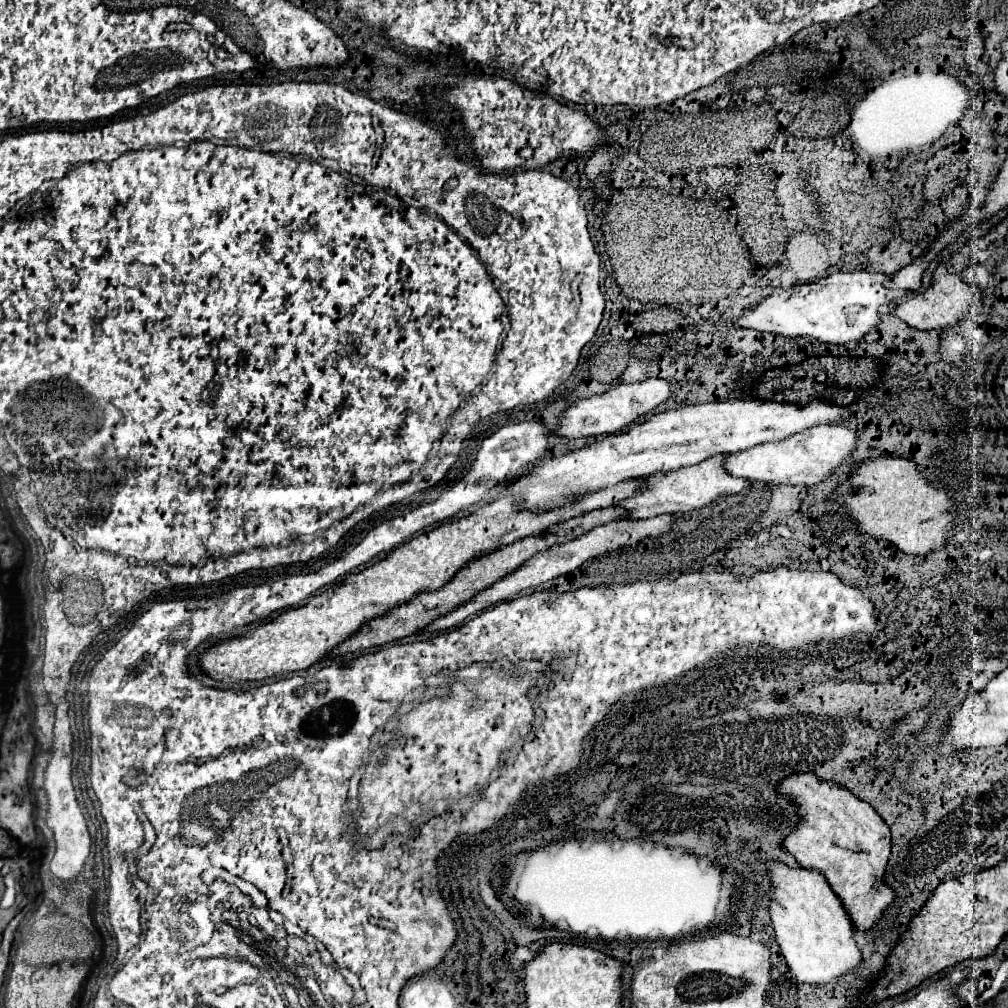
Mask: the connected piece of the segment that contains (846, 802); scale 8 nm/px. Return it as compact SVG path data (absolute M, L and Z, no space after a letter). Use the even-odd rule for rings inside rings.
M812 772L782 780L778 790L798 804L802 816L796 830L784 840L784 848L802 868L812 868L828 880L830 888L844 902L856 928L874 930L886 910L898 900L896 890L882 882L892 848L888 824L870 804L832 782L816 778Z

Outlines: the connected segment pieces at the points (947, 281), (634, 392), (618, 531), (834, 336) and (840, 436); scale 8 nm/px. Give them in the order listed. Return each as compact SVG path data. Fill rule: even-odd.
M964 245L958 252L954 253L950 260L952 267L958 267L958 274L950 274L946 269L946 262L938 265L938 270L934 272L934 284L928 290L922 290L920 294L908 298L904 304L896 308L896 316L902 318L908 326L918 328L918 330L942 330L942 328L952 328L958 324L964 316L972 312L976 306L978 310L984 304L984 292L972 288L968 282L962 279L962 272L965 268L965 260L969 257L970 248Z
M648 378L636 384L618 384L606 394L586 398L574 406L570 406L562 416L562 426L556 430L560 436L580 438L580 436L598 436L598 434L614 434L622 428L638 422L646 414L650 414L660 404L674 398L674 386L662 378Z
M662 514L662 516L648 518L648 520L632 520L632 518L628 518L628 520L618 520L618 522L610 522L610 524L598 526L598 528L590 530L588 534L584 534L584 536L572 540L572 542L558 544L558 546L554 546L554 548L548 548L546 552L536 554L532 560L528 560L526 564L522 564L516 572L512 572L510 576L502 578L500 582L496 582L496 584L490 586L488 590L480 592L480 594L478 594L474 600L470 600L468 604L456 608L452 614L446 614L446 616L434 620L426 630L434 632L434 630L452 628L452 626L456 626L458 622L466 620L466 616L474 616L474 614L478 614L478 612L482 612L482 610L494 606L496 602L508 600L508 598L512 598L512 596L516 596L516 594L522 594L522 592L528 590L528 588L536 588L536 586L540 586L540 584L552 580L552 578L556 578L556 576L570 574L570 572L574 572L576 568L580 568L584 562L596 560L598 556L602 556L602 554L606 554L606 552L618 550L618 548L622 548L622 546L634 546L634 544L638 544L638 542L642 542L642 540L646 540L646 538L658 538L658 536L662 536L662 534L668 534L668 532L674 528L674 522L676 522L676 518L674 518L672 514Z
M838 272L818 282L810 282L788 290L776 290L772 296L760 300L754 306L754 310L750 310L746 316L738 318L736 324L742 328L774 332L788 338L812 336L828 344L860 342L880 322L880 310L884 306L908 296L906 290L898 292L882 286L882 282L888 280L890 276L886 274Z
M814 426L808 428L788 440L758 444L750 450L730 454L724 462L724 468L732 476L760 480L768 484L784 484L784 486L818 486L830 474L838 470L842 462L846 462L858 446L858 434L846 426Z

